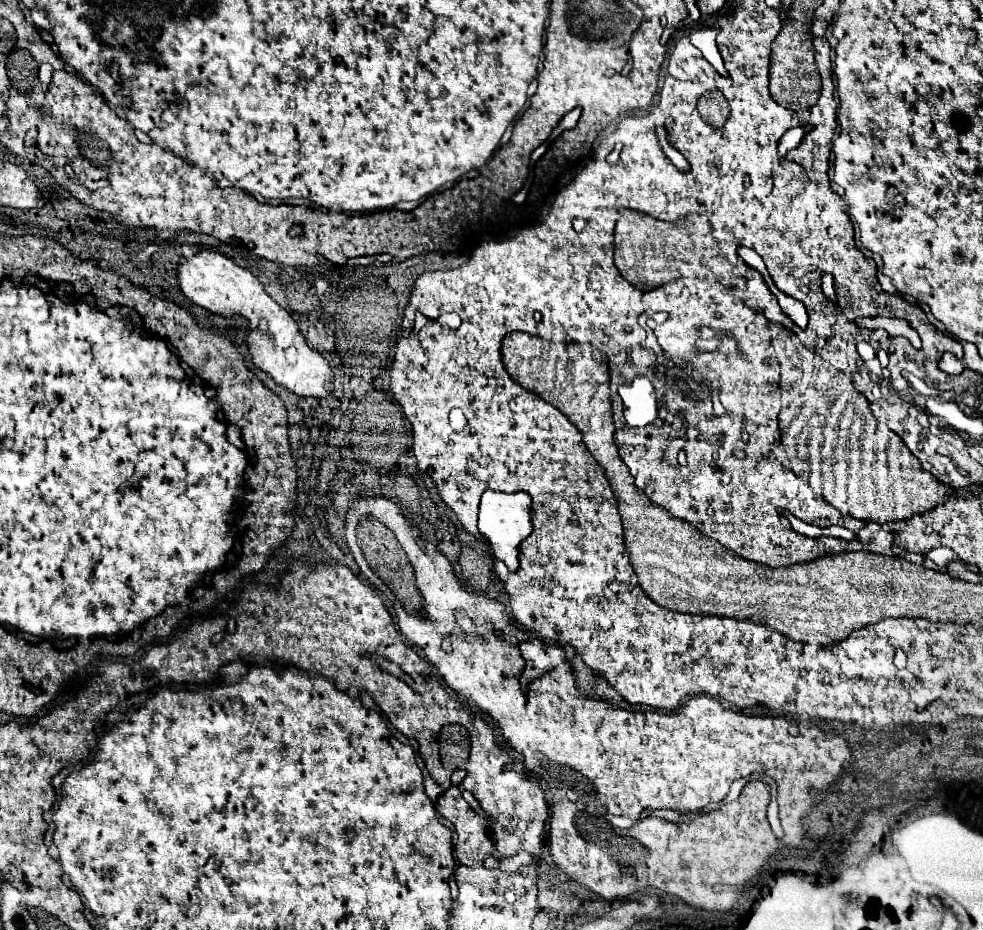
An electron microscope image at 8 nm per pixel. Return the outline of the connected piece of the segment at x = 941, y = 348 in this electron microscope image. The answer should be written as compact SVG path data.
M937 329L929 335L929 337L921 337L923 339L923 353L953 353L955 357L963 357L963 349L961 349L961 343L957 339L953 339L951 335L945 335L945 333L939 333Z

